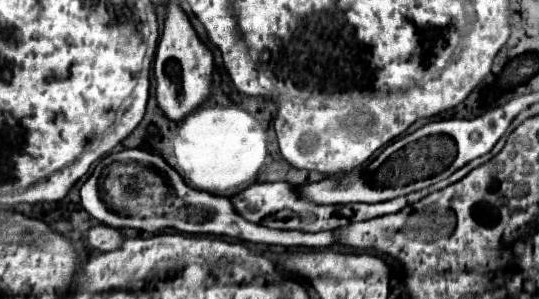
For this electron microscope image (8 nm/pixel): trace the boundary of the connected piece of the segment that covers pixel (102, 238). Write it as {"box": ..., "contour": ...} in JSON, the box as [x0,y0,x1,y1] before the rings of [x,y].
{"box":[88,224,126,251],"contour":[[[99,224],[90,229],[88,239],[90,239],[90,245],[100,251],[114,251],[114,249],[122,247],[122,241],[126,237],[118,229]]]}

